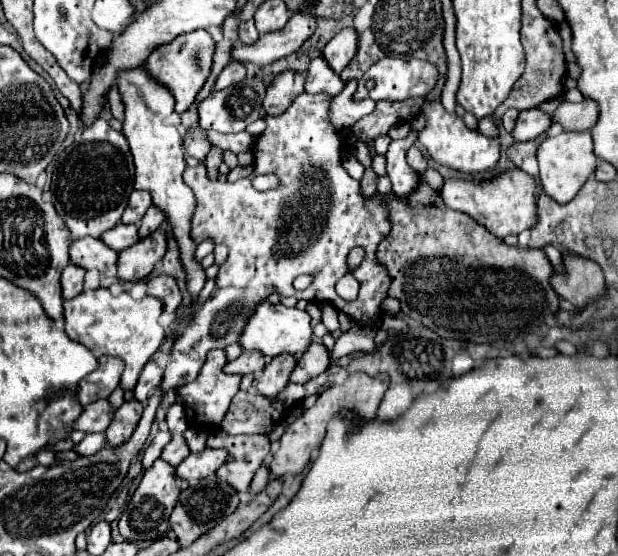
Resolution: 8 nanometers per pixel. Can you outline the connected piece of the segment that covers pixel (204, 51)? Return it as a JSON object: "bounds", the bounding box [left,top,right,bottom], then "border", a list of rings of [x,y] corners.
{"bounds":[147,31,215,113],"border":[[[195,31],[195,33],[185,33],[171,43],[159,45],[147,59],[147,71],[151,77],[167,85],[175,97],[175,111],[183,113],[189,109],[189,105],[195,101],[195,95],[203,87],[203,83],[209,77],[211,71],[211,57],[213,57],[215,43],[207,31]]]}

